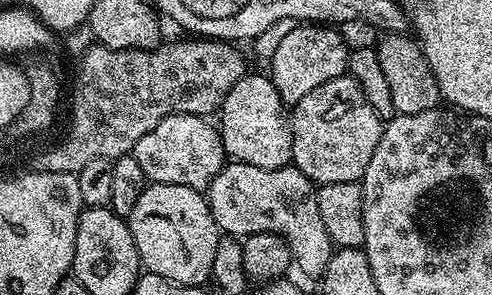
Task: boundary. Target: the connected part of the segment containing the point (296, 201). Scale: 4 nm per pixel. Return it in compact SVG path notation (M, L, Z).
M229 160L224 169L209 183L208 206L221 234L243 239L251 233L278 235L292 252L295 268L308 277L323 278L334 246L330 231L322 223L314 182L301 169L289 163L280 169L250 167L250 163Z

